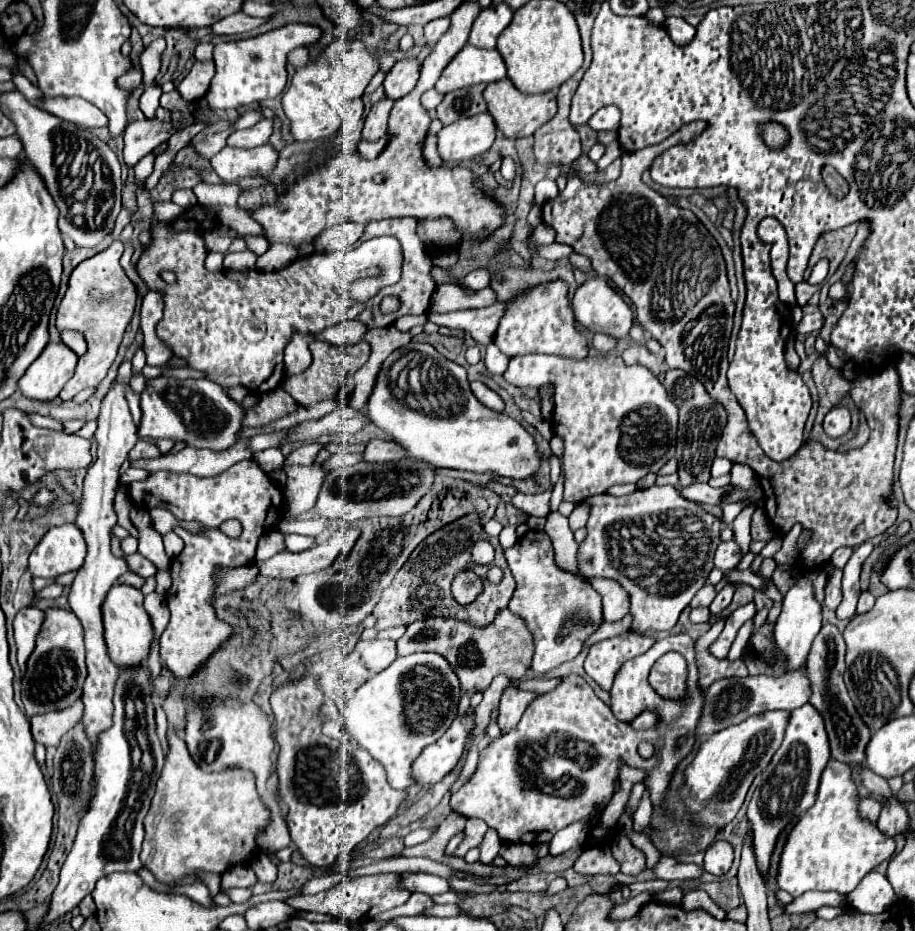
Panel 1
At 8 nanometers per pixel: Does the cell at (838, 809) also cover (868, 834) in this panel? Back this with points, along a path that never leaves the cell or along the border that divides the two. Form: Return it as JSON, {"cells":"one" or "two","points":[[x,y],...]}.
{"cells":"one","points":[[851,825]]}

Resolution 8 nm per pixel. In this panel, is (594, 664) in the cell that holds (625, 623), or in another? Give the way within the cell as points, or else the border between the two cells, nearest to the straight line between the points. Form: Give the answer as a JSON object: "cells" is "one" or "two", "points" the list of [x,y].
{"cells":"two","points":[[590,648],[593,645],[595,645],[595,643],[600,643],[605,639],[616,637],[617,635],[626,633],[627,631],[631,630]]}

